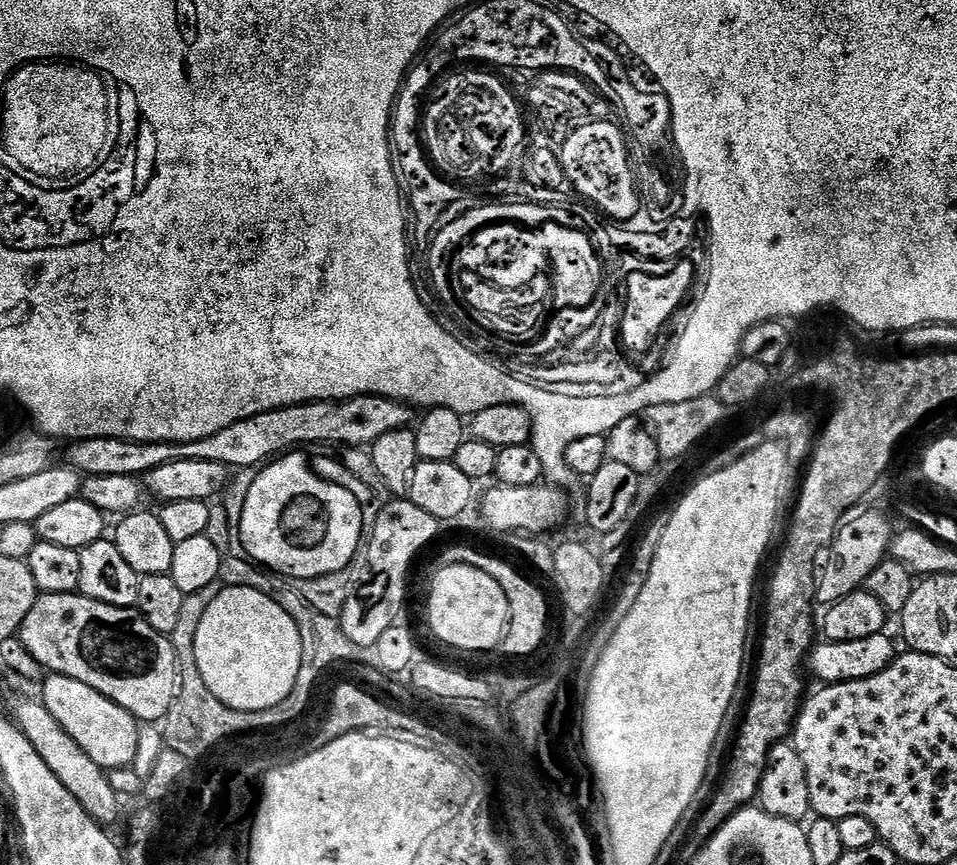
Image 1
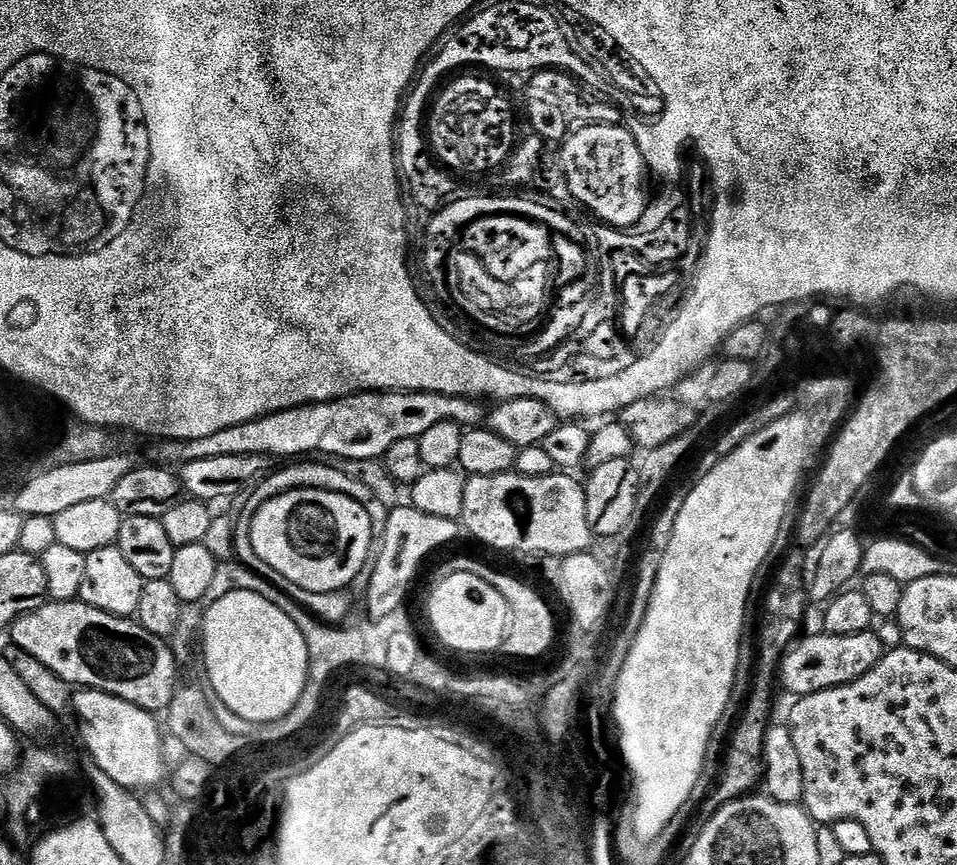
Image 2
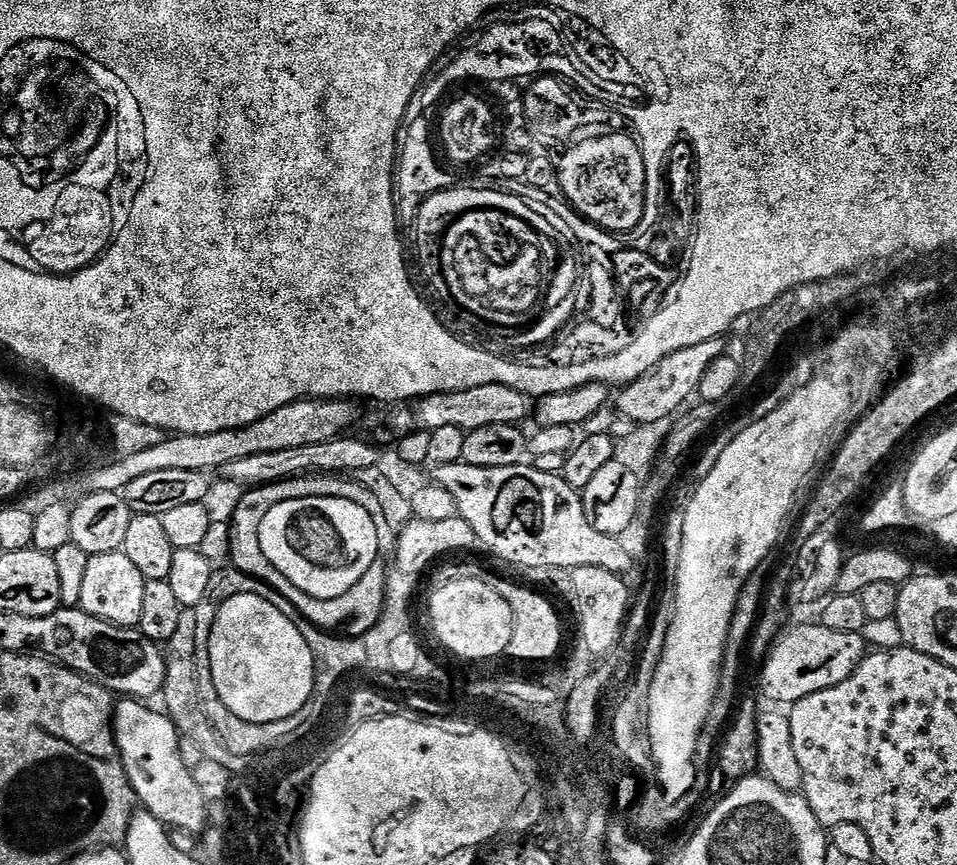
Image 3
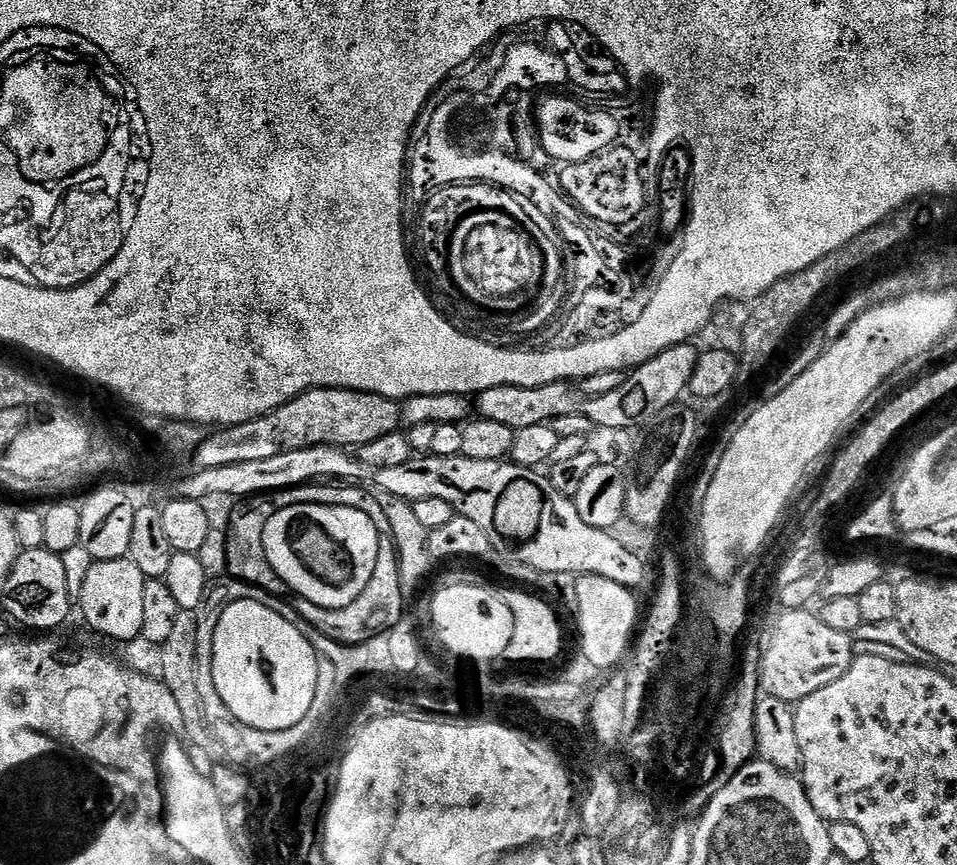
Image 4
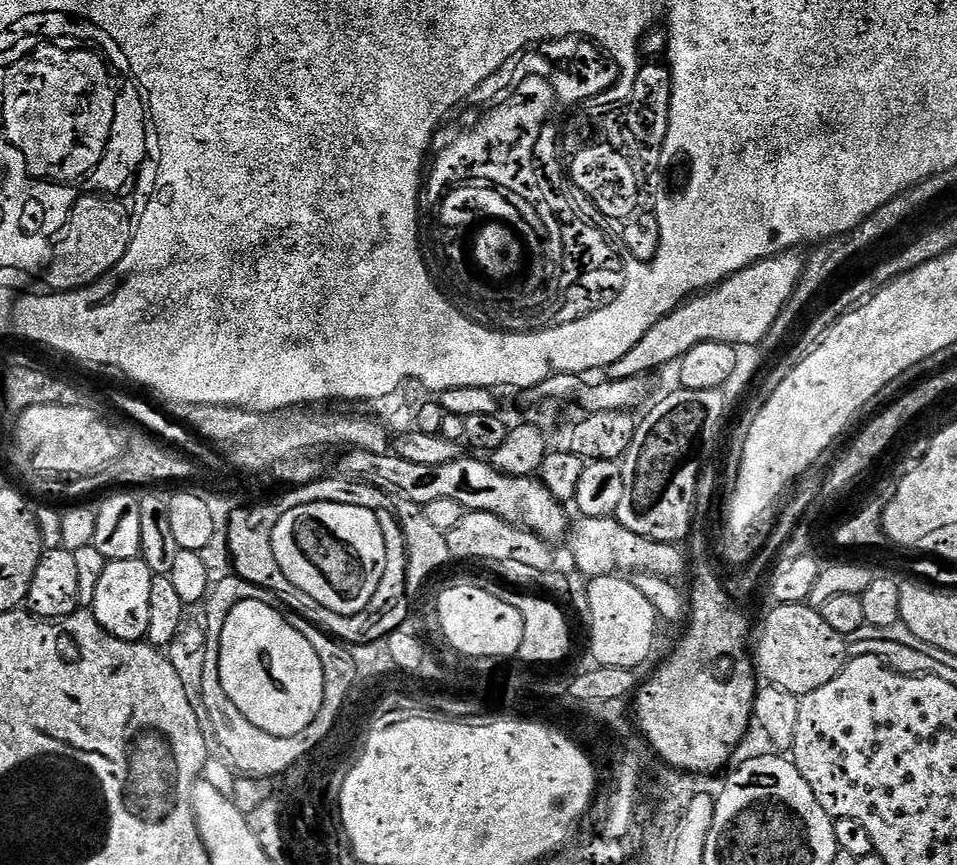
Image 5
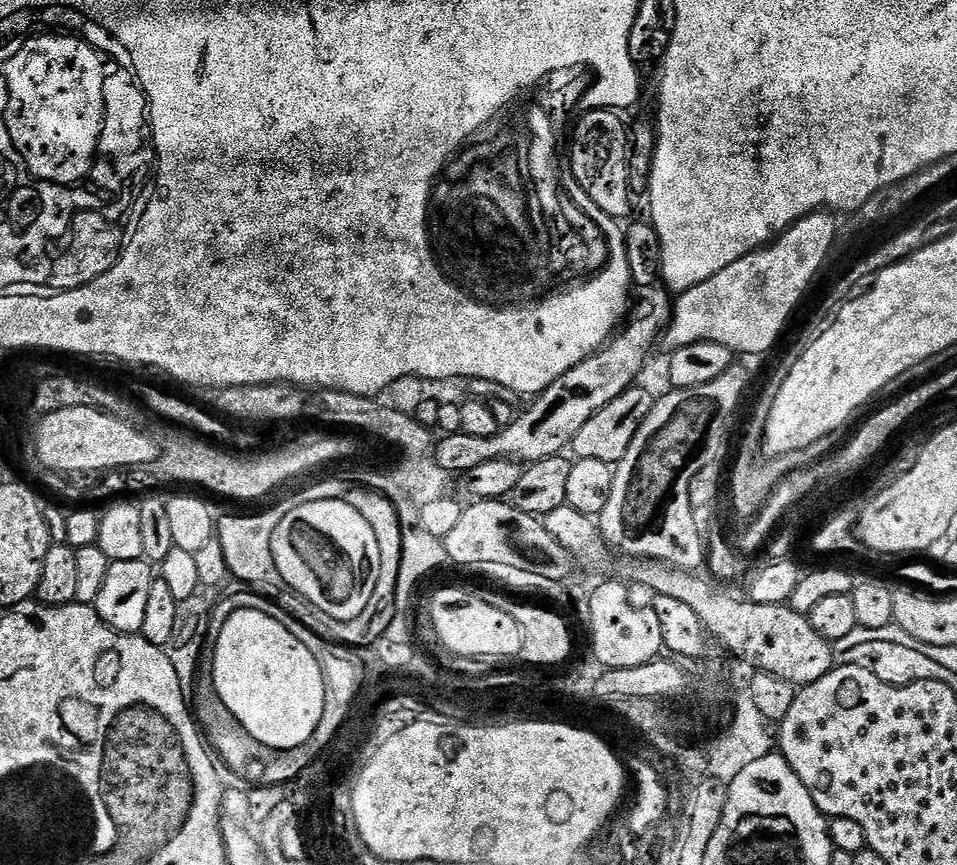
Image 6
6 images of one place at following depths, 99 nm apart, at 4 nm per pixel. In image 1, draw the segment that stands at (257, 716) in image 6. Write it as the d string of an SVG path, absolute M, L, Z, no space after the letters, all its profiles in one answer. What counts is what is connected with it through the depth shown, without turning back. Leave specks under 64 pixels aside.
M221 587L209 604L203 605L202 622L194 634L194 658L202 682L210 686L210 694L226 707L236 711L258 712L277 707L292 695L299 681L303 660L302 638L294 618L271 595L250 588Z

